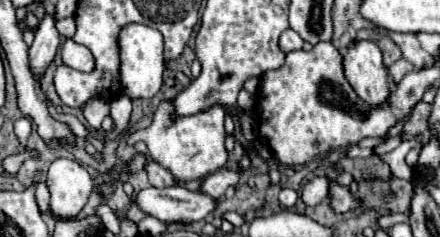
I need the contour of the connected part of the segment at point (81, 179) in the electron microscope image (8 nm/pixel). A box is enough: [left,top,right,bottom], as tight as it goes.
[46,158,92,218]

